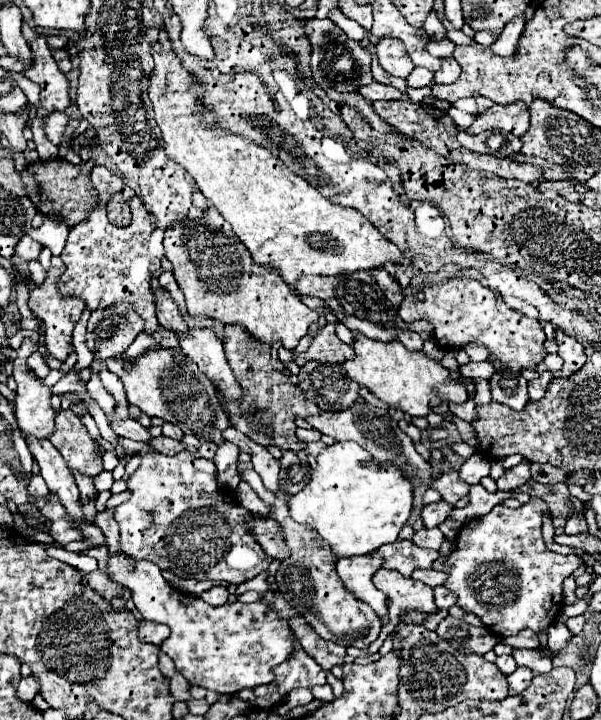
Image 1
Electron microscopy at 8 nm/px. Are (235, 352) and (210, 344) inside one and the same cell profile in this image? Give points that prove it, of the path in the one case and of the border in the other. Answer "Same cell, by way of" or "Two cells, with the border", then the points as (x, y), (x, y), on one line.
Two cells, with the border (222, 338), (226, 359), (243, 391), (241, 401), (237, 403), (223, 402)

